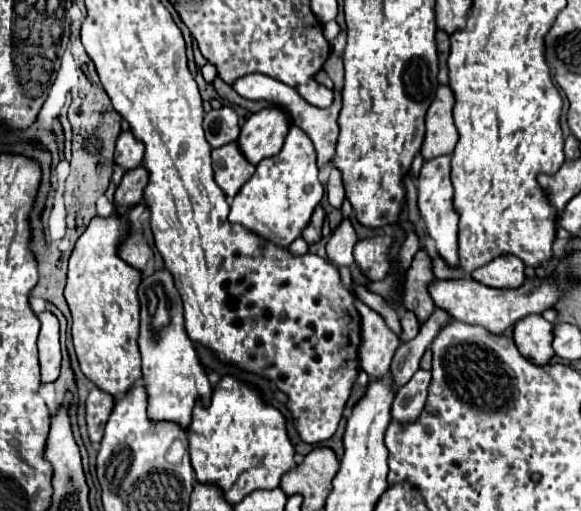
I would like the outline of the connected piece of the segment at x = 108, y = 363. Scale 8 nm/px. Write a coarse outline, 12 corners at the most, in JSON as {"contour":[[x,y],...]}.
{"contour":[[94,217],[64,291],[80,369],[114,399],[142,377],[128,223]]}

